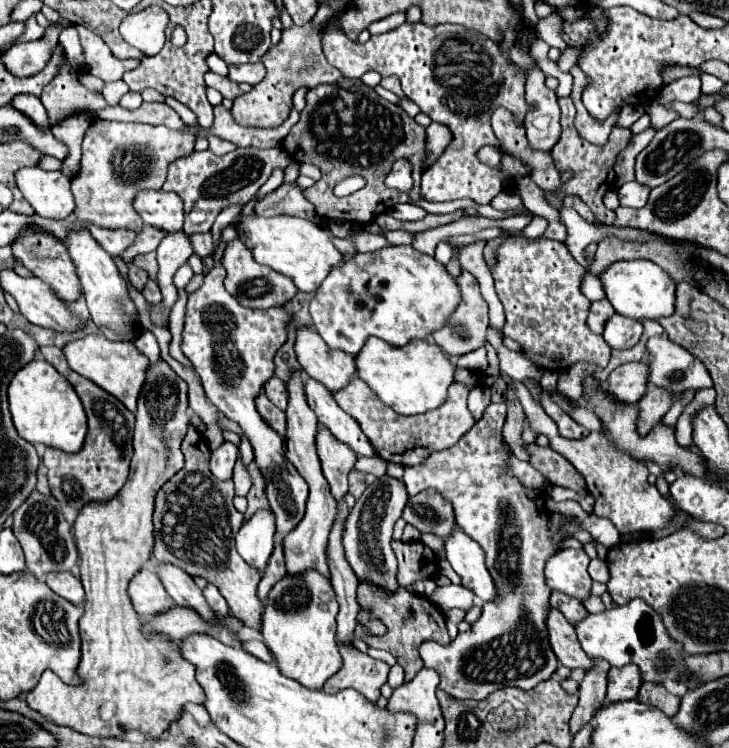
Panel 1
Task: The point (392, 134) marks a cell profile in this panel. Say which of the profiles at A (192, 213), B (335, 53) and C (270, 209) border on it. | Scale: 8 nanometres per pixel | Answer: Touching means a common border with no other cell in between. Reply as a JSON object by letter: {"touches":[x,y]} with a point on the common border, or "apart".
{"A":{"touches":[286,152]},"B":{"touches":[352,78]},"C":{"touches":[307,199]}}

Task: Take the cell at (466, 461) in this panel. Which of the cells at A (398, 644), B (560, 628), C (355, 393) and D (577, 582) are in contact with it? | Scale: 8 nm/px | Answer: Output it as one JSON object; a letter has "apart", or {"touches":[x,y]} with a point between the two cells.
{"A":{"touches":[425,641]},"B":{"touches":[548,637]},"C":{"touches":[441,449]},"D":{"touches":[544,572]}}

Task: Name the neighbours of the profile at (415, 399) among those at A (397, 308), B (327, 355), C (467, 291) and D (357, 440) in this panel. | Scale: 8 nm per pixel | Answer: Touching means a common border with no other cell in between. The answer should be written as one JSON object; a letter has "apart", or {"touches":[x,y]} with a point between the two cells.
{"A":{"touches":[389,343]},"B":{"touches":[356,365]},"C":{"touches":[440,348]},"D":"apart"}

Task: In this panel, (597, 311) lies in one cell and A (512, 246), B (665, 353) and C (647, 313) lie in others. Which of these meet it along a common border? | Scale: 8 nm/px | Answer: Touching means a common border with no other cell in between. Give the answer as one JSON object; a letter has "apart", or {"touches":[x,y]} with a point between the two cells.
{"A":{"touches":[588,324]},"B":"apart","C":{"touches":[611,305]}}

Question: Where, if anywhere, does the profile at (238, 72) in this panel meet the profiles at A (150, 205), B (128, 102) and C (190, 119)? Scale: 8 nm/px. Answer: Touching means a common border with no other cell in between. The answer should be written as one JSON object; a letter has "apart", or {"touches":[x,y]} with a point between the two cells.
{"A":"apart","B":"apart","C":"apart"}

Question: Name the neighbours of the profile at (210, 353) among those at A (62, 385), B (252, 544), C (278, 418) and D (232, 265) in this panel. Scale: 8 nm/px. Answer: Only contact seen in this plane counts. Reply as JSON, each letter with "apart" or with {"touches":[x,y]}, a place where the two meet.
{"A":"apart","B":{"touches":[275,519]},"C":{"touches":[262,417]},"D":{"touches":[237,297]}}

